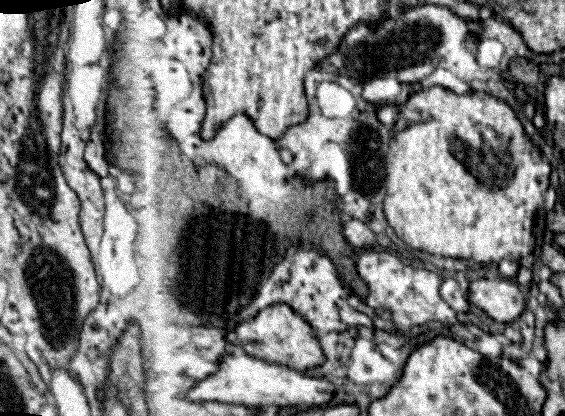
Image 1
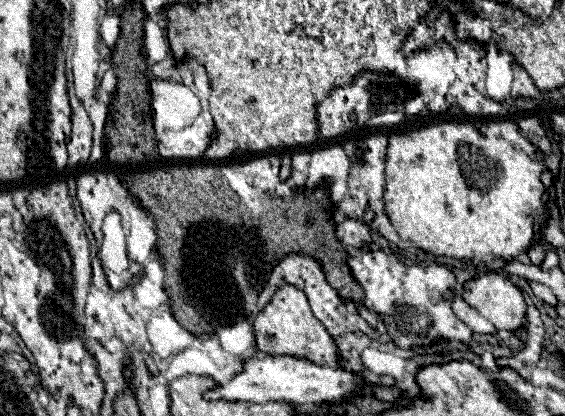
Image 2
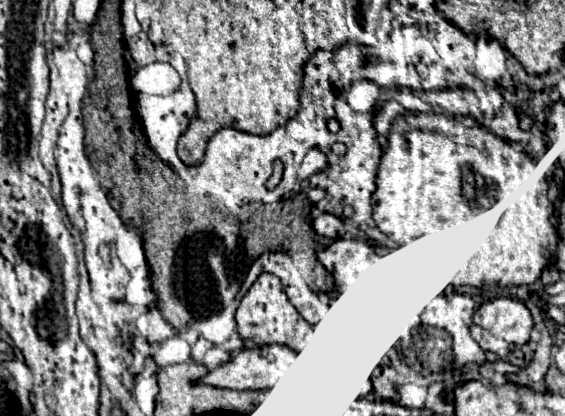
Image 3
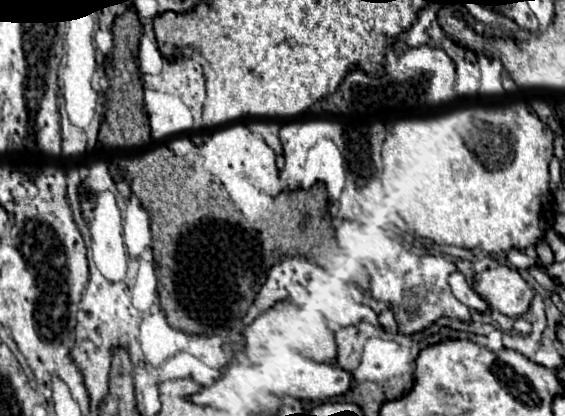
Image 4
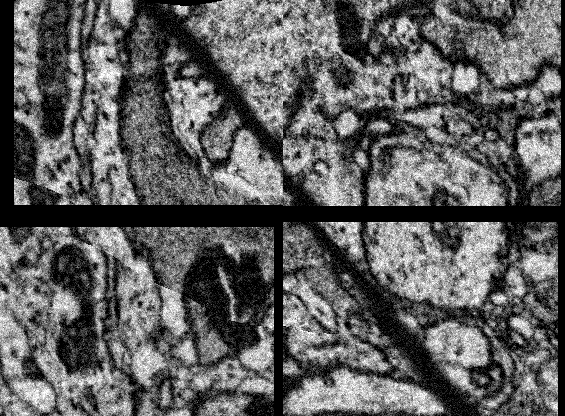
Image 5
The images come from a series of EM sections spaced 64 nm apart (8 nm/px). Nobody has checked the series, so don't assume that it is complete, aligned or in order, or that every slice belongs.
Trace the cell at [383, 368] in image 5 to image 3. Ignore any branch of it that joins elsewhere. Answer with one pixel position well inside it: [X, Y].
[264, 313]

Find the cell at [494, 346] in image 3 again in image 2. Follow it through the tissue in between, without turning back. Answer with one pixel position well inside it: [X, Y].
[474, 320]

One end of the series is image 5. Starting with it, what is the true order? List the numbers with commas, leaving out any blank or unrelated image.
5, 3, 2, 4, 1

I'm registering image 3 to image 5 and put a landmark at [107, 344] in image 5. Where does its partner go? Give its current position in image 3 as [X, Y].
[80, 319]

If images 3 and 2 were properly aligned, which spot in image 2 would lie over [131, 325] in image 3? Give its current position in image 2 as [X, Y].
[144, 330]

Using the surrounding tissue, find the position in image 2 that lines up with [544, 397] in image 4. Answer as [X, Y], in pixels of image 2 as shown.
[537, 411]

